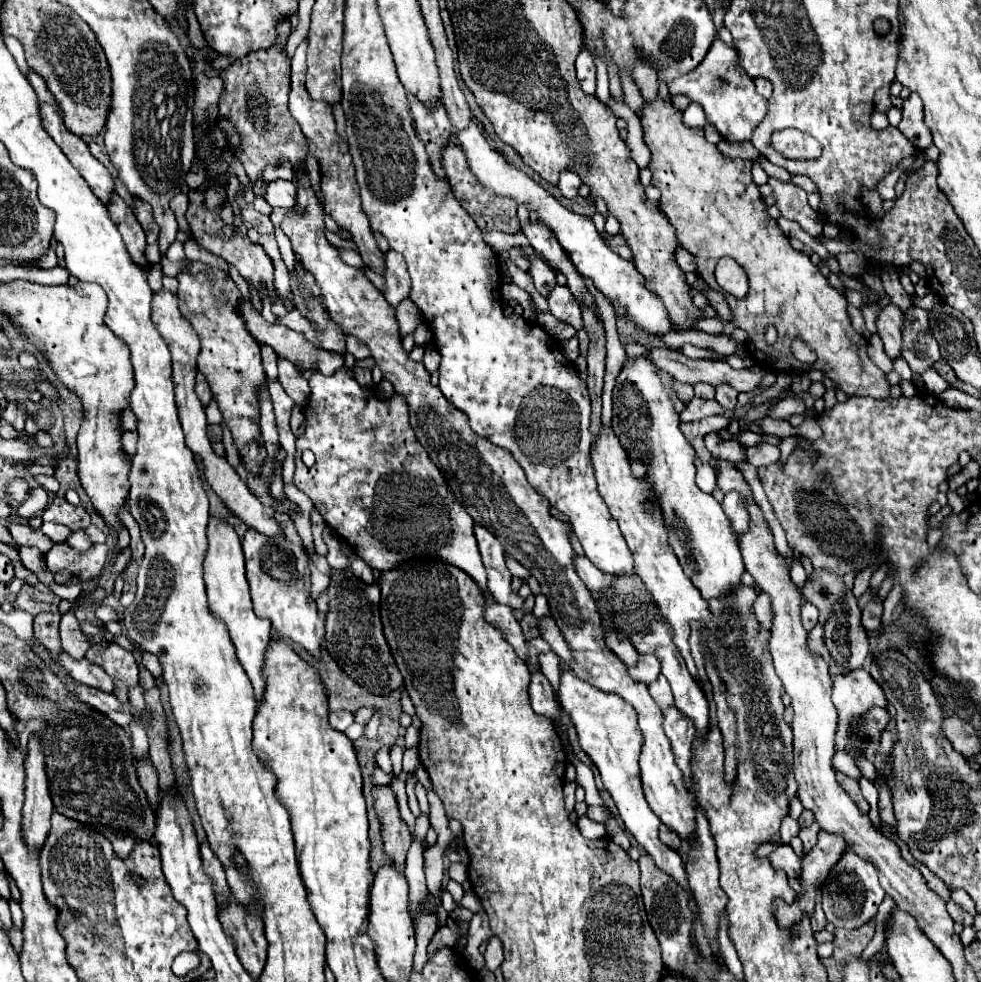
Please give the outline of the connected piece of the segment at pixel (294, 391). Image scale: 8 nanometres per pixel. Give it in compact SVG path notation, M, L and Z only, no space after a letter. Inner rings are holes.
M278 359L278 381L295 404L304 407L308 402L308 381L296 373L294 365L288 359Z

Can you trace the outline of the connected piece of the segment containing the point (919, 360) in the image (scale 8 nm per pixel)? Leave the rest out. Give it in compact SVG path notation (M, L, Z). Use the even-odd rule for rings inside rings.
M912 307L904 315L904 347L902 357L912 369L912 379L920 381L922 373L940 361L940 349L928 329L928 313L920 307Z

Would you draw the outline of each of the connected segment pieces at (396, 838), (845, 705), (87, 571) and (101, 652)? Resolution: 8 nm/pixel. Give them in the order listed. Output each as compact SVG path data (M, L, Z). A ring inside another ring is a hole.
M388 785L376 787L376 789L374 789L374 799L376 799L374 805L376 805L378 817L380 817L380 821L382 821L384 851L392 857L394 865L396 865L400 871L404 871L406 851L408 851L410 843L412 843L410 829L408 829L406 823L400 819L394 793L390 791Z
M864 669L848 673L848 677L834 677L834 695L832 701L838 709L838 729L836 729L836 749L849 753L852 745L860 739L851 728L858 713L868 711L870 707L888 707L886 695L872 675Z
M56 543L44 557L46 567L52 573L58 571L68 571L72 575L76 575L80 581L92 581L94 577L100 575L104 561L108 555L108 547L94 547L90 553L80 555L78 551L74 551L72 547L68 547L66 543Z
M110 643L106 647L94 645L88 649L86 659L90 663L100 665L112 679L114 679L114 697L122 703L128 701L128 689L138 685L138 665L130 651L122 649L116 643Z

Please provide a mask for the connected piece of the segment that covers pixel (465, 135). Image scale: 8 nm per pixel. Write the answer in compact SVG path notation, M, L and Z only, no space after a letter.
M470 117L470 123L466 129L460 129L454 133L454 141L462 147L462 151L466 153L468 159L468 167L474 173L474 177L478 179L478 183L492 191L498 197L508 197L512 201L516 201L518 205L526 205L530 213L536 215L536 219L544 225L548 225L548 229L556 235L558 243L562 245L562 249L568 253L570 261L576 265L578 273L588 277L594 287L608 299L608 301L618 301L626 307L626 321L642 335L646 337L660 337L666 335L668 331L674 331L674 325L670 321L670 315L662 303L662 299L658 295L654 295L652 291L646 289L644 285L644 277L640 277L638 269L634 267L632 261L622 259L618 253L614 253L600 237L600 233L596 231L594 223L590 217L578 215L568 211L556 197L552 197L544 187L540 187L532 177L528 177L524 171L520 171L512 161L508 161L502 153L498 153L496 149L492 149L480 129L480 125L476 123L474 117Z

